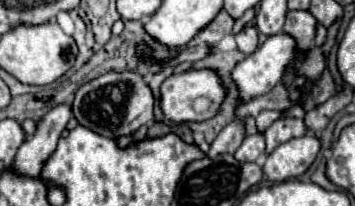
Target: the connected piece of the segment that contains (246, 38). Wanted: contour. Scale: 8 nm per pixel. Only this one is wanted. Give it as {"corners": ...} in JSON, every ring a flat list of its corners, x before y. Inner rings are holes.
{"corners":[[246,26,242,32,236,34,238,50,244,54,252,54,258,48,258,30,256,26]]}

